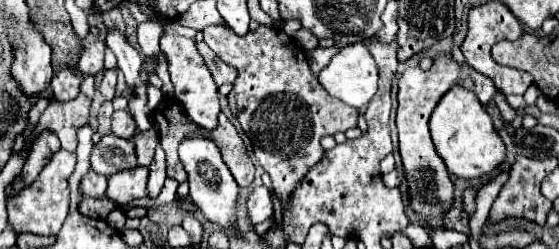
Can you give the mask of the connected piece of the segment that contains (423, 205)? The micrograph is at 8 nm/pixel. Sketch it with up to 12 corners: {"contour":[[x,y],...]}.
{"contour":[[441,54],[399,78],[395,122],[409,206],[443,228],[455,186],[429,116],[453,86],[481,104],[497,88]]}

